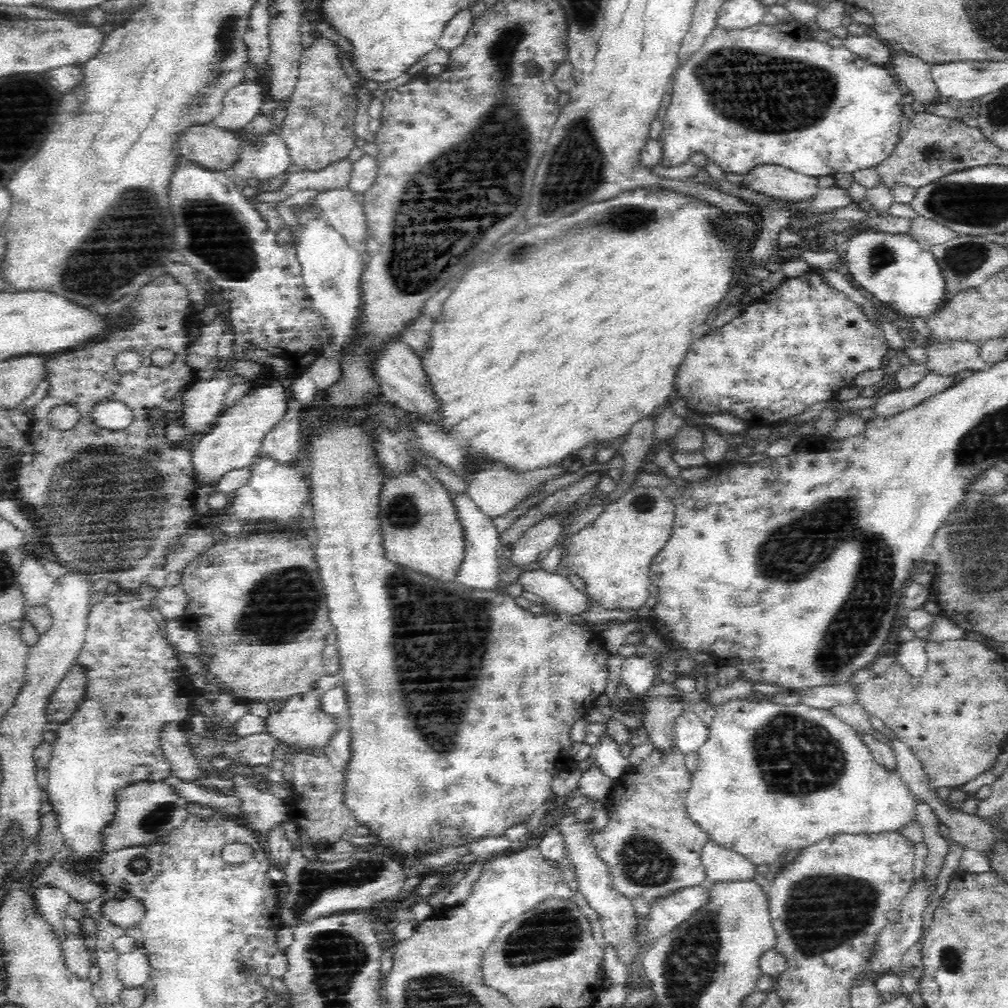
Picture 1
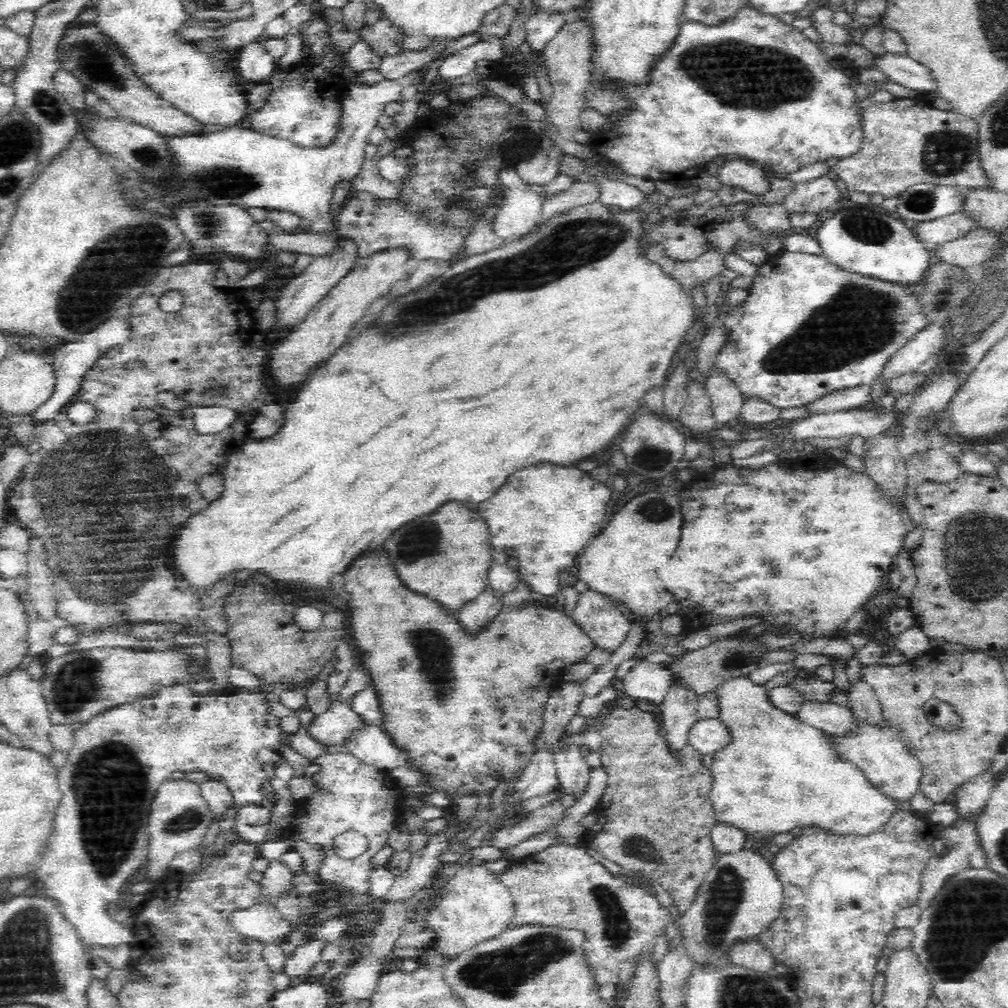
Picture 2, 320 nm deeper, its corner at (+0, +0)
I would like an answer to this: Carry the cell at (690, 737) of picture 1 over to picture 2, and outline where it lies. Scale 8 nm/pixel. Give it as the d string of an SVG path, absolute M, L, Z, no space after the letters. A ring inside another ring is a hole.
M718 718L700 719L690 728L687 744L702 755L714 754L729 738L730 733Z

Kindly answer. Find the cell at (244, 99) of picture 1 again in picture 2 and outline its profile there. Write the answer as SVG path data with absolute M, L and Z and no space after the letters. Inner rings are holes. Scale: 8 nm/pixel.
M261 40L247 44L238 53L236 71L244 82L254 82L256 85L267 83L278 70L277 63L267 53Z

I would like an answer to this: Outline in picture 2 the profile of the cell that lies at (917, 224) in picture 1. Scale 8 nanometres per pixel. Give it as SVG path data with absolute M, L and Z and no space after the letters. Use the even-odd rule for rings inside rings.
M974 227L960 238L955 238L956 240L933 246L932 252L940 261L970 268L974 264L988 260L994 254L994 250L1000 244L997 236L998 234L991 230Z

